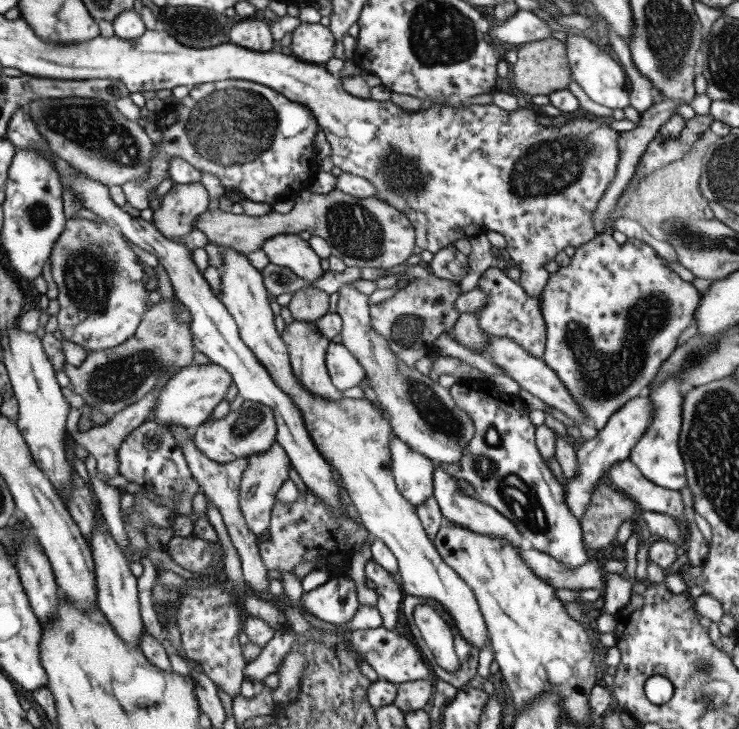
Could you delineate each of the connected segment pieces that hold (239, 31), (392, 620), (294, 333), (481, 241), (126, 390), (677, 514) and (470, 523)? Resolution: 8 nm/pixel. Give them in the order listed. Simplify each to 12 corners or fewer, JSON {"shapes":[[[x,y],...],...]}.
{"shapes":[[[243,19],[229,31],[230,42],[247,50],[271,51],[264,21]],[[369,559],[381,627],[395,630],[403,593],[391,574]],[[312,323],[284,326],[292,373],[305,390],[336,401],[342,393],[324,363],[331,341]],[[485,234],[470,240],[468,271],[461,292],[476,288],[481,273],[495,264]],[[176,298],[126,342],[64,364],[68,387],[106,417],[191,364]],[[629,459],[606,474],[643,511],[687,523],[679,491],[649,482]],[[438,463],[432,495],[439,518],[519,548],[522,536],[499,510],[465,496]]]}

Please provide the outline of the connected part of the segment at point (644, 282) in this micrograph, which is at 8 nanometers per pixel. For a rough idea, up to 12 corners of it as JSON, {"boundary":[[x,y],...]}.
{"boundary":[[596,234],[538,295],[540,359],[598,431],[700,293]]}

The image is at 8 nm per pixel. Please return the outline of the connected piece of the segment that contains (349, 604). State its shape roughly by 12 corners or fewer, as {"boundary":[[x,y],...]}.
{"boundary":[[333,577],[305,592],[300,607],[343,625],[357,613],[354,583]]}

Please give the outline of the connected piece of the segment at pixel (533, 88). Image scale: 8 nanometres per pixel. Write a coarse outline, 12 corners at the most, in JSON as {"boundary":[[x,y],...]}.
{"boundary":[[549,37],[518,47],[518,94],[568,88],[566,46]]}

